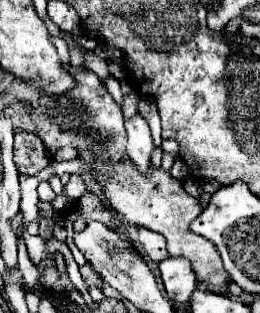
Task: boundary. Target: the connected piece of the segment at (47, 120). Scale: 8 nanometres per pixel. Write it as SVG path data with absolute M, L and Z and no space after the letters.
M70 68L70 74L76 78L76 86L70 90L70 94L62 98L40 96L32 114L38 136L54 160L74 160L78 150L88 148L94 142L102 142L102 152L98 156L102 156L106 162L118 162L126 148L126 130L120 106L94 72L86 68Z

